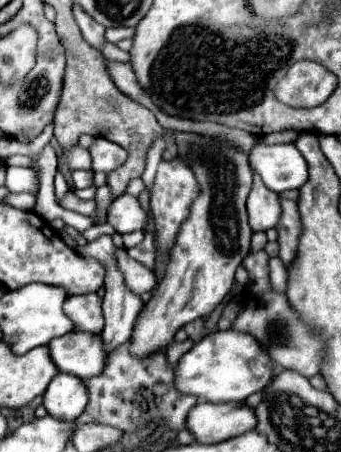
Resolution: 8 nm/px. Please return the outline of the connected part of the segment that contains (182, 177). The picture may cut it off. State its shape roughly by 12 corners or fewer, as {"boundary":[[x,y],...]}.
{"boundary":[[180,157],[162,161],[150,189],[156,245],[174,247],[200,193]]}

